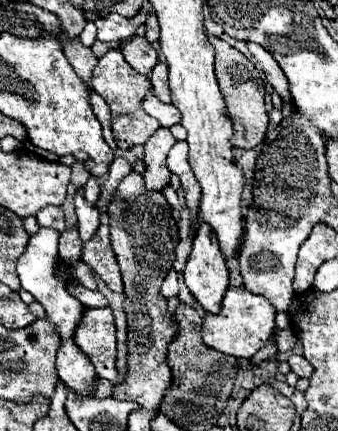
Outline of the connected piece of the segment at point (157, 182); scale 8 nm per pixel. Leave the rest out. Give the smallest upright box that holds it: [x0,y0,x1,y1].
[145,129,175,191]

